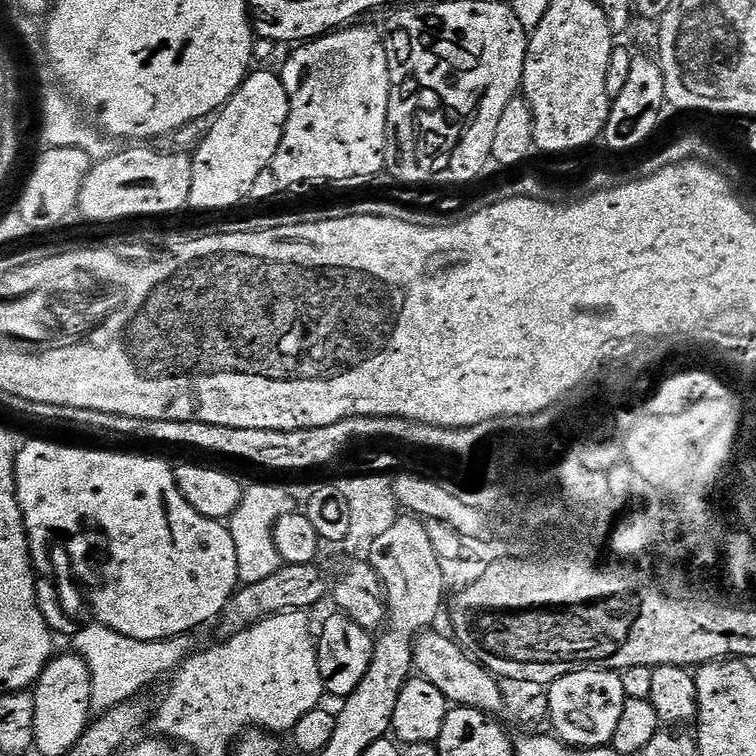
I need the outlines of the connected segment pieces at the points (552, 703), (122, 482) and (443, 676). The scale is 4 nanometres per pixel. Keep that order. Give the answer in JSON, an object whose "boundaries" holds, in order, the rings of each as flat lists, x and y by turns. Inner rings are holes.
{"boundaries":[[[599,666,582,668,547,685,551,731,571,748,602,748,611,745,622,710,626,693,624,680,619,671]],[[32,440,29,444,21,443,16,454,16,497,24,515,24,525,28,531,28,543,32,549,33,561,40,562,40,560,47,558,48,540,60,540,61,546,68,551,68,556,72,559,72,568,76,571,77,578,88,587,88,596,92,599,92,612,96,615,93,616,95,623,104,624,107,628,114,630,118,634,126,634,126,638,134,638,135,640,172,640,175,636,188,636,192,634,195,628,200,628,203,624,208,624,213,619,212,624,221,615,228,601,232,599,232,596,238,590,238,585,240,584,238,554,234,550,234,538,231,532,228,531,227,527,221,521,211,520,202,514,198,514,198,510,194,510,194,506,190,506,190,502,186,502,186,498,180,492,180,487,176,484,176,474,173,465,171,463,168,465,164,460,155,460,152,456,131,456,128,452,95,452,92,448,67,448,64,444,51,444,48,440]],[[429,630,419,637,414,648,414,668,423,679,429,680,453,705,477,708,480,712,496,714,504,707,499,692,499,679,493,676,483,664,477,662,463,647,459,648,448,636,439,636,436,630]]]}

